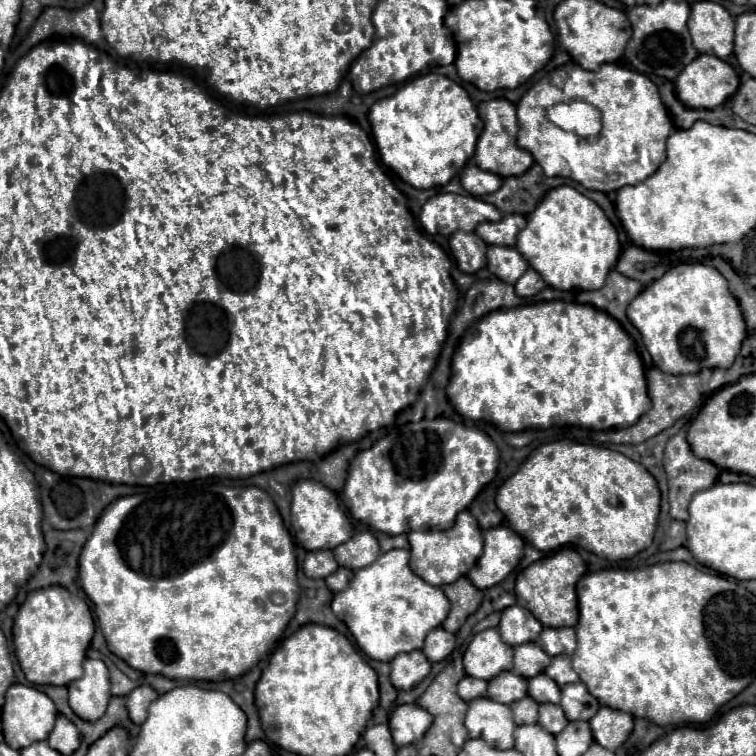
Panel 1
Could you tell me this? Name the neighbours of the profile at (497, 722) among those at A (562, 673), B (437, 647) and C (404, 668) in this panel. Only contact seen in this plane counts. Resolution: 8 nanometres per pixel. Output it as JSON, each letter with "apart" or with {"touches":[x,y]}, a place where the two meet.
{"A":"apart","B":"apart","C":"apart"}

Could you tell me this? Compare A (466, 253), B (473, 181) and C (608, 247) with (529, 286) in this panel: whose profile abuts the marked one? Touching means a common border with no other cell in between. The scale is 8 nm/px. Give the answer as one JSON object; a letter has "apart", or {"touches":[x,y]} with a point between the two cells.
{"A":"apart","B":"apart","C":{"touches":[540,275]}}

